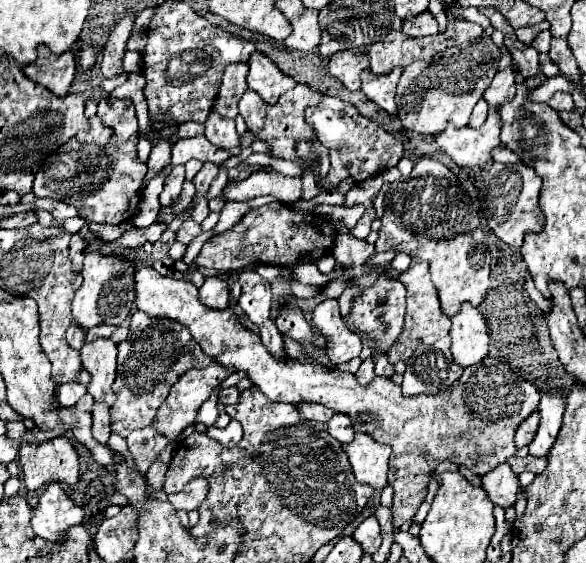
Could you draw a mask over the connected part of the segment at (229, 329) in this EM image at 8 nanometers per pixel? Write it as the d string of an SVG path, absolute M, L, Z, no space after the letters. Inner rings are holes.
M134 262L134 290L136 290L136 306L140 308L140 310L144 310L146 314L150 314L150 316L162 316L162 318L172 318L172 320L178 320L178 322L182 322L188 330L190 330L190 334L194 336L194 340L200 344L200 348L204 350L204 354L208 354L210 358L214 358L216 362L220 362L222 366L234 366L236 370L240 370L240 372L246 372L248 374L248 378L272 400L272 402L288 402L288 404L300 404L300 402L316 402L316 404L322 404L322 406L328 406L330 410L334 410L334 412L340 412L340 414L348 414L350 416L350 420L352 420L352 426L354 426L354 430L356 432L362 432L362 434L368 434L368 436L372 436L376 442L380 442L380 444L388 444L390 448L392 448L392 456L390 456L390 472L388 472L388 484L394 488L394 506L392 506L392 514L394 514L394 528L400 528L406 520L412 520L412 516L416 514L416 510L418 510L418 506L422 504L422 500L426 498L426 494L428 494L428 482L432 480L432 476L430 474L434 474L436 472L436 466L440 464L440 462L444 462L444 460L450 460L450 462L456 462L458 466L466 466L468 470L472 470L472 474L478 474L478 476L484 476L484 474L488 474L490 470L494 470L496 466L500 466L500 464L504 464L510 456L514 456L516 454L516 444L514 444L514 432L516 432L516 426L520 426L520 422L524 422L524 418L528 418L528 414L532 414L532 412L536 412L536 408L538 408L538 402L540 402L540 398L542 398L542 394L540 394L540 390L532 384L532 382L528 382L528 380L524 380L524 378L520 378L518 374L514 374L514 370L512 368L506 368L506 364L504 364L504 370L500 370L500 364L502 364L502 360L498 360L496 356L490 356L490 358L484 358L480 364L474 364L474 366L468 366L468 368L464 368L464 374L460 376L460 380L456 380L448 390L444 390L444 392L440 392L440 394L436 394L436 396L412 396L412 398L406 398L404 394L402 394L402 390L400 390L400 386L396 386L392 380L388 380L388 378L376 378L370 386L360 386L358 382L356 382L356 378L352 376L352 374L340 374L340 372L330 372L326 366L322 366L322 364L314 364L314 362L306 362L306 364L302 364L302 362L298 362L298 360L276 360L276 358L272 358L270 356L270 352L264 348L264 344L262 344L262 340L260 340L260 336L256 334L256 332L252 332L252 330L248 330L242 322L240 322L240 318L234 314L234 310L232 308L226 308L226 310L212 310L212 308L208 308L208 306L204 306L204 304L200 304L200 300L198 300L198 288L190 282L190 280L174 280L174 278L168 278L168 276L160 276L152 266L148 266L148 264L144 264L144 262Z

